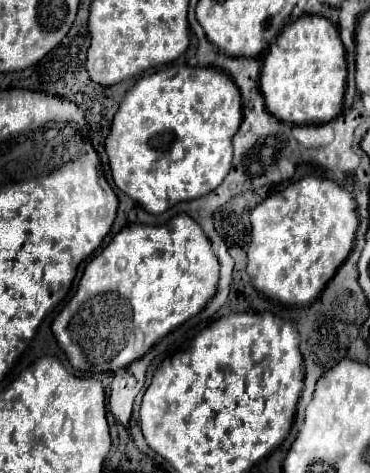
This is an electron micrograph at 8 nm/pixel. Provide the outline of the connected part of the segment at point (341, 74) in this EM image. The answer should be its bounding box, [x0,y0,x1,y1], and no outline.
[259,16,347,124]

